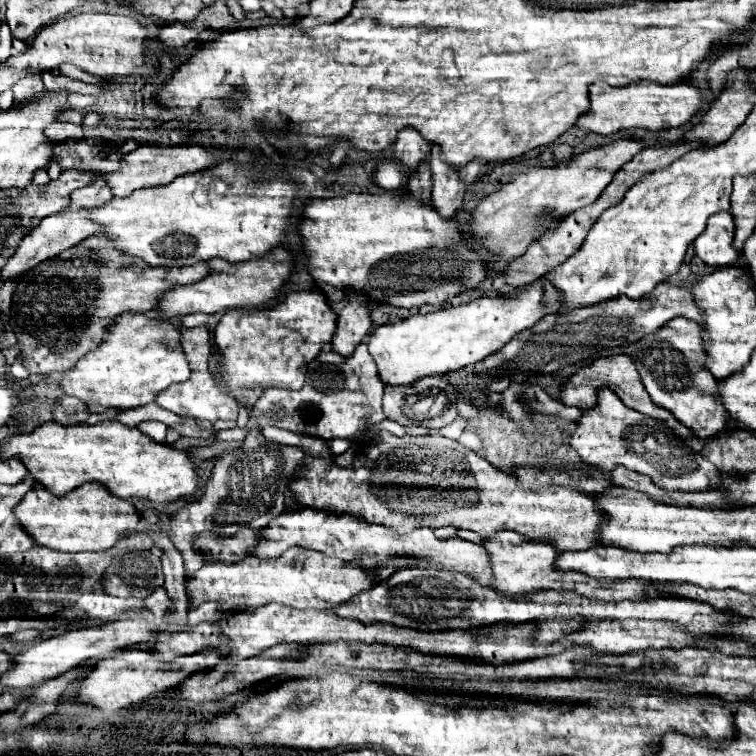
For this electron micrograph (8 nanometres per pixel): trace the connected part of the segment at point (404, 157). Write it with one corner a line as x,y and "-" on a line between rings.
401,129
395,143
393,143
395,157
409,169
415,169
421,161
429,159
431,145
421,137
419,131

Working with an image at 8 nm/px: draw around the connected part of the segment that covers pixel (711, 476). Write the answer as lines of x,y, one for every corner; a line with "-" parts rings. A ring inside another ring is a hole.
609,387
599,389
597,405
587,409
577,421
571,445
581,459
593,467
611,471
615,465
623,465
625,469
649,475
655,485
669,491
709,491
717,487
717,467
713,467
713,463
695,453
663,423
625,407
-
645,441
649,441
647,447

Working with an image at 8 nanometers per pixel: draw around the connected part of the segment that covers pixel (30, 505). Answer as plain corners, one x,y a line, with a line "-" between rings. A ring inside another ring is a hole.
85,483
61,497
45,491
43,487
35,487
21,499
15,513
37,545
69,553
111,549
123,535
133,533
139,521
135,505
111,495
101,483

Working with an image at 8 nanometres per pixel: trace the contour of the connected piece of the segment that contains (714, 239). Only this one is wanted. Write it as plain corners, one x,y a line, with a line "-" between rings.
719,211
709,217
707,229
695,239
695,255
709,267
733,265
739,259
739,253
733,251
733,219
729,211

